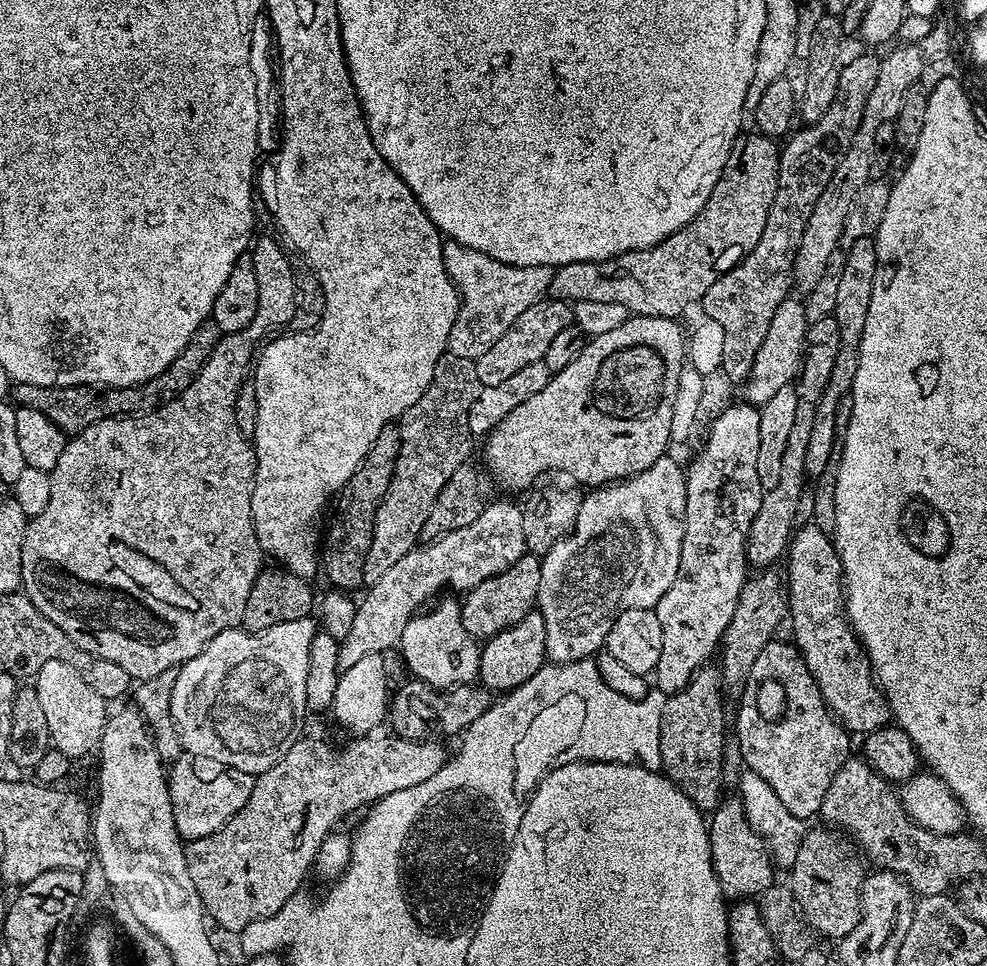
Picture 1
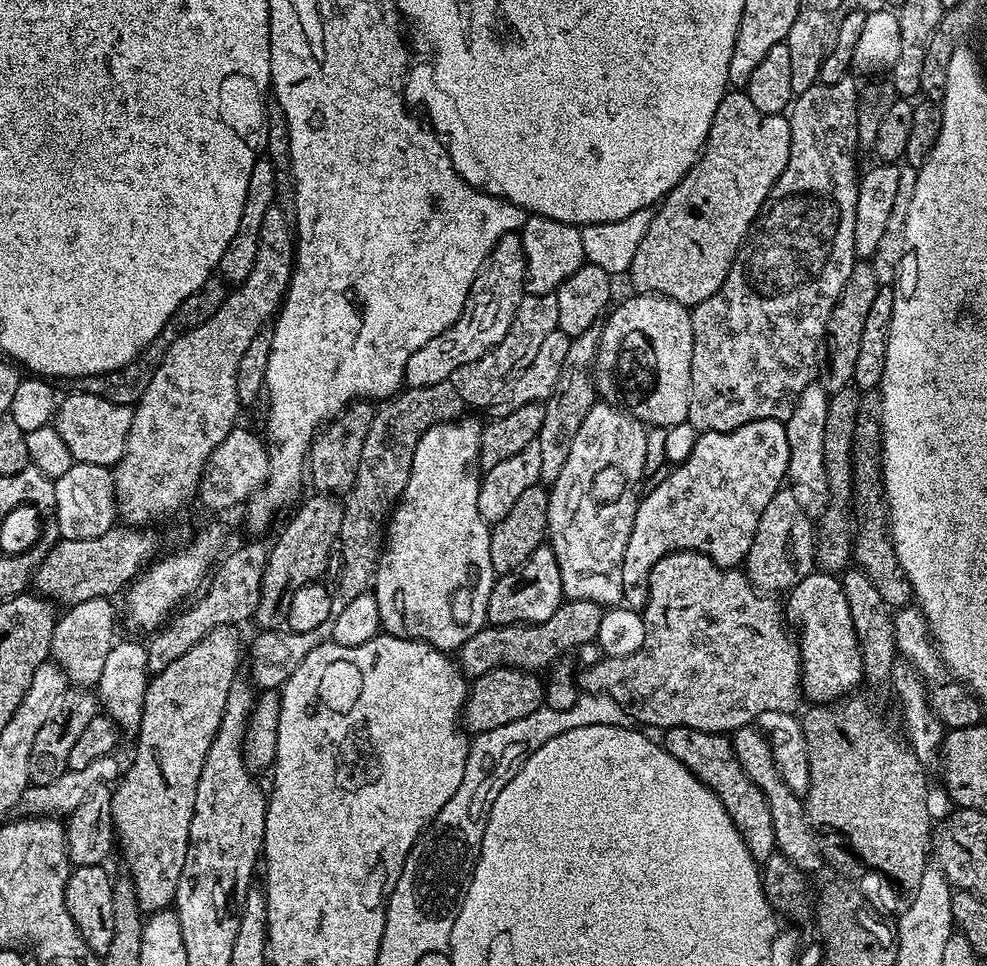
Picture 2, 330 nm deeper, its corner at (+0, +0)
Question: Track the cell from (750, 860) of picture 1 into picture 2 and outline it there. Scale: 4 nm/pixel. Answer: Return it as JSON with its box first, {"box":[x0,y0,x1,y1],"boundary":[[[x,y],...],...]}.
{"box":[730,724,820,874],"boundary":[[[747,724],[736,729],[730,736],[734,746],[734,754],[738,758],[738,766],[746,770],[746,778],[766,794],[766,802],[770,806],[770,814],[774,817],[774,838],[779,855],[785,856],[798,870],[806,874],[816,874],[819,860],[820,844],[816,841],[816,833],[808,821],[808,812],[804,809],[804,800],[786,782],[782,782],[782,774],[778,774],[778,766],[774,766],[774,754],[767,736],[756,724]]]}

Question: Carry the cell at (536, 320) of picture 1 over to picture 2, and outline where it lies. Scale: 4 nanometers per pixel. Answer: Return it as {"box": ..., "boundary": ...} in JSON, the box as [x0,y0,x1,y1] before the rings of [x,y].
{"box":[450,294,558,409],"boundary":[[[525,294],[520,300],[518,310],[514,314],[514,322],[506,338],[502,338],[498,346],[482,354],[482,358],[458,366],[458,370],[454,370],[450,383],[454,386],[454,390],[458,390],[458,394],[464,399],[469,409],[491,409],[501,395],[508,391],[508,385],[519,376],[522,370],[526,370],[526,366],[530,366],[530,362],[534,362],[543,340],[546,339],[546,334],[555,332],[557,329],[558,302],[555,295],[530,296]]]}

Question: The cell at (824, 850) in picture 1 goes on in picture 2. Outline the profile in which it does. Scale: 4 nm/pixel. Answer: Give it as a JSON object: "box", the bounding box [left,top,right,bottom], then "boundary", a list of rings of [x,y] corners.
{"box":[802,694,934,892],"boundary":[[[852,694],[847,698],[833,700],[830,704],[812,704],[808,713],[803,713],[802,723],[804,725],[804,733],[806,734],[806,750],[810,758],[810,786],[808,787],[808,795],[804,800],[804,809],[808,812],[808,821],[812,824],[813,829],[819,825],[825,827],[837,827],[847,836],[847,840],[840,841],[838,847],[841,851],[846,850],[846,845],[853,843],[857,848],[857,855],[864,856],[864,860],[868,860],[868,864],[872,864],[872,868],[884,868],[884,872],[888,872],[888,876],[896,876],[896,880],[900,880],[900,884],[904,884],[904,892],[912,892],[912,888],[916,888],[916,884],[921,884],[922,874],[930,866],[930,841],[934,836],[934,824],[932,828],[932,812],[928,809],[928,776],[929,773],[918,762],[915,750],[907,739],[902,738],[899,731],[896,732],[860,697],[860,694]]]}

